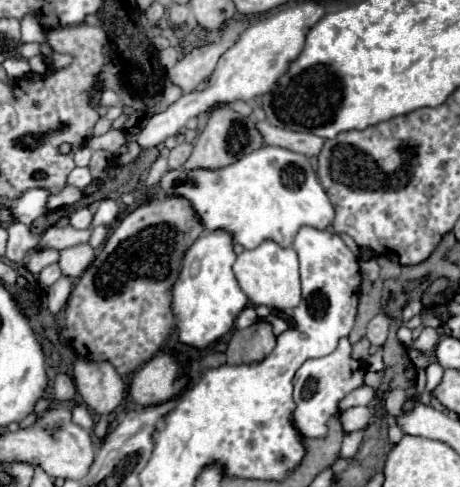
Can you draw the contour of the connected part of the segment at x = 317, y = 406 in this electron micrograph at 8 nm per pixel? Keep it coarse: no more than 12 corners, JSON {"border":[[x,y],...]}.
{"border":[[348,338],[294,376],[294,426],[326,438],[340,400],[364,386]]}

